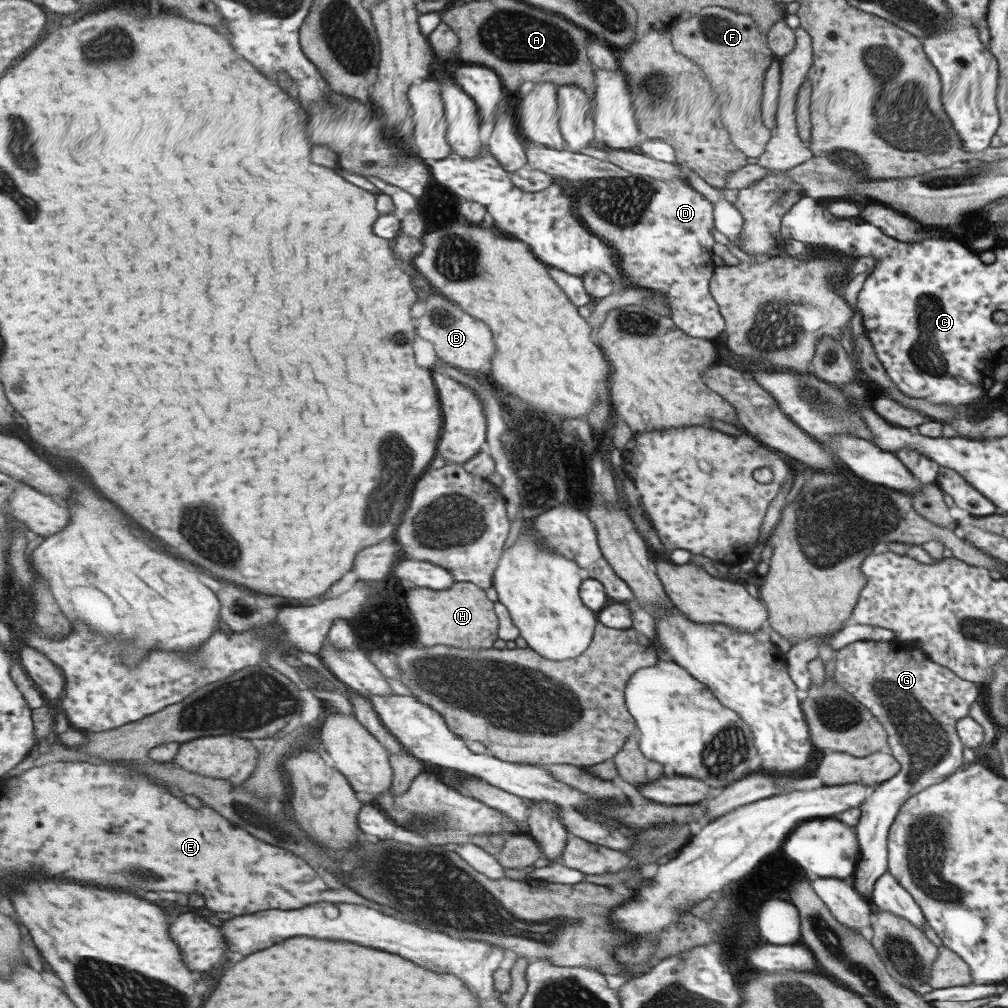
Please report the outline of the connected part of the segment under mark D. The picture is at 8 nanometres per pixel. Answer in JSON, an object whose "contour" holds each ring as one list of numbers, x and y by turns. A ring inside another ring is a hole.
{"contour":[[529,142,523,146,523,150,529,167,549,174,551,180,555,178,569,183,583,223,591,232,595,232,595,236,603,236,603,240,617,251,619,268,627,288,647,288,665,294,670,308,669,317,686,336,712,341,725,330,726,319,718,312,717,302,711,300,709,292,711,272,714,272,711,262,711,246,715,244,711,236,713,203,699,189,692,189,685,179,679,177,657,180,650,176,639,176,607,161,563,149,537,146,537,143]]}

